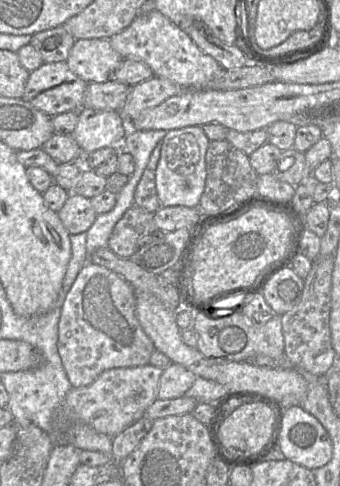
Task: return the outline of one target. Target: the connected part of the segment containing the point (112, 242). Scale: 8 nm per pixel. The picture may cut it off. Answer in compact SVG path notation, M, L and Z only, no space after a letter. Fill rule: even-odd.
M132 205L115 224L107 248L121 258L129 258L156 230L154 213Z

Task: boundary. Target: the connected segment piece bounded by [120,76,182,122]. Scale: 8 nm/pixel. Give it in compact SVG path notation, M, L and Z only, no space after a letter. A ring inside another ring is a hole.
M153 76L130 87L120 113L126 122L136 118L143 110L155 107L169 97L178 94L182 88L174 82Z

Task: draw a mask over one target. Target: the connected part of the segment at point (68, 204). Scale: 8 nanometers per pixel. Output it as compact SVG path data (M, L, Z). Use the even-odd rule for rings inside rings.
M77 194L68 196L57 215L70 235L88 231L97 216L90 199Z

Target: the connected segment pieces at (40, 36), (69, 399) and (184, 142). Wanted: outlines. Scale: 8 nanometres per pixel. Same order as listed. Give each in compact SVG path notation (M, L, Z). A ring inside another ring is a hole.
M58 26L31 36L32 45L41 55L44 63L67 60L76 39L63 26Z
M150 364L105 370L90 385L72 387L66 394L60 413L113 438L145 416L148 407L158 399L162 373L162 368Z
M186 126L166 132L161 140L160 158L155 171L155 186L161 207L197 207L206 180L205 155L210 140L201 126Z

